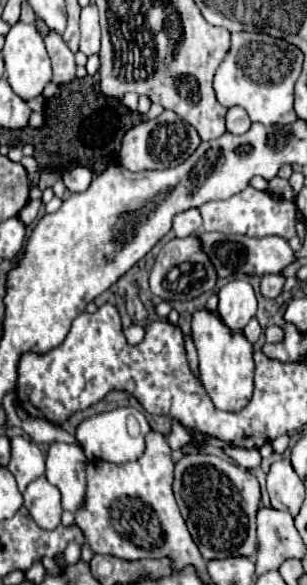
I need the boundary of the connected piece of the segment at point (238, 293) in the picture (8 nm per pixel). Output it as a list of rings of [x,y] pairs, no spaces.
[[[232,280],[218,292],[218,314],[230,326],[230,330],[240,332],[248,320],[256,314],[256,292],[252,284],[242,284],[242,280]]]

